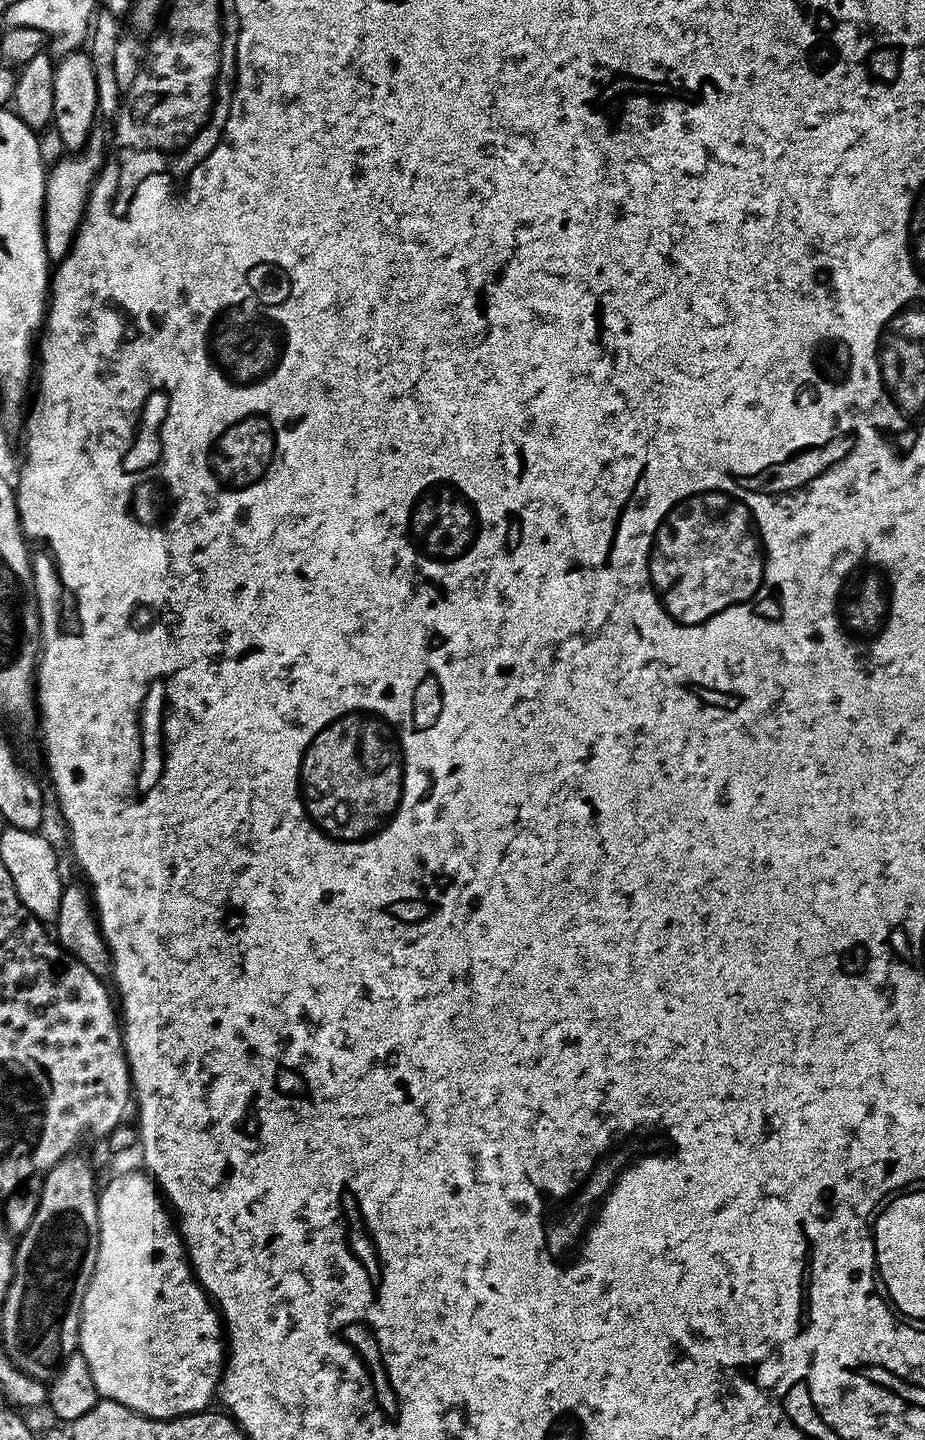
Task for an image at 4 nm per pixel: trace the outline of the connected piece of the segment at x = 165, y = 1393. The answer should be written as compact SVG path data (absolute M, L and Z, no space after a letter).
M143 1171L140 1172L124 1172L121 1176L114 1177L105 1188L103 1185L99 1189L98 1258L94 1266L94 1274L90 1278L90 1282L86 1286L86 1294L82 1298L78 1351L86 1358L86 1362L90 1366L90 1374L94 1378L96 1391L103 1399L122 1402L122 1406L130 1406L130 1410L140 1412L152 1420L172 1420L175 1416L189 1416L195 1412L205 1411L211 1405L208 1403L211 1402L212 1396L214 1400L217 1395L222 1379L222 1365L226 1360L226 1344L222 1339L222 1317L214 1307L208 1293L200 1287L200 1281L196 1279L192 1271L192 1266L188 1262L188 1253L177 1225L174 1223L169 1209L162 1203L161 1193L158 1191L153 1177Z

